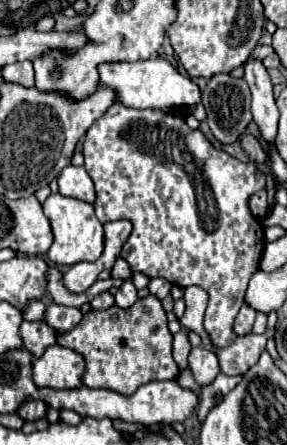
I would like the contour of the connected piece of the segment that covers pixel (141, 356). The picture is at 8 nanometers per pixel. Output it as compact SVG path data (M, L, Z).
M154 295L138 299L130 309L112 305L106 311L86 313L74 329L58 335L58 345L84 355L86 371L82 383L86 387L102 387L120 395L132 395L152 379L176 379L180 373L172 359L172 333L166 325L166 313Z

